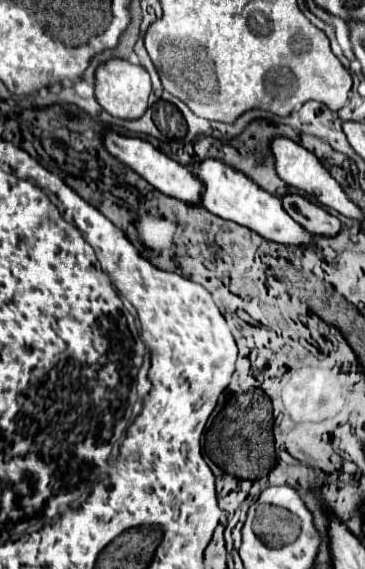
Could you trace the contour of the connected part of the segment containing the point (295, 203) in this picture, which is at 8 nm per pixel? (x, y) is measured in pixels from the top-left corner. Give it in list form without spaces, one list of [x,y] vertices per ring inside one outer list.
[[[286,195],[282,199],[284,209],[288,211],[288,215],[298,221],[306,231],[310,231],[312,235],[338,235],[342,231],[342,223],[338,217],[330,215],[328,211],[324,211],[322,207],[310,203],[308,199],[300,197],[300,195]]]

